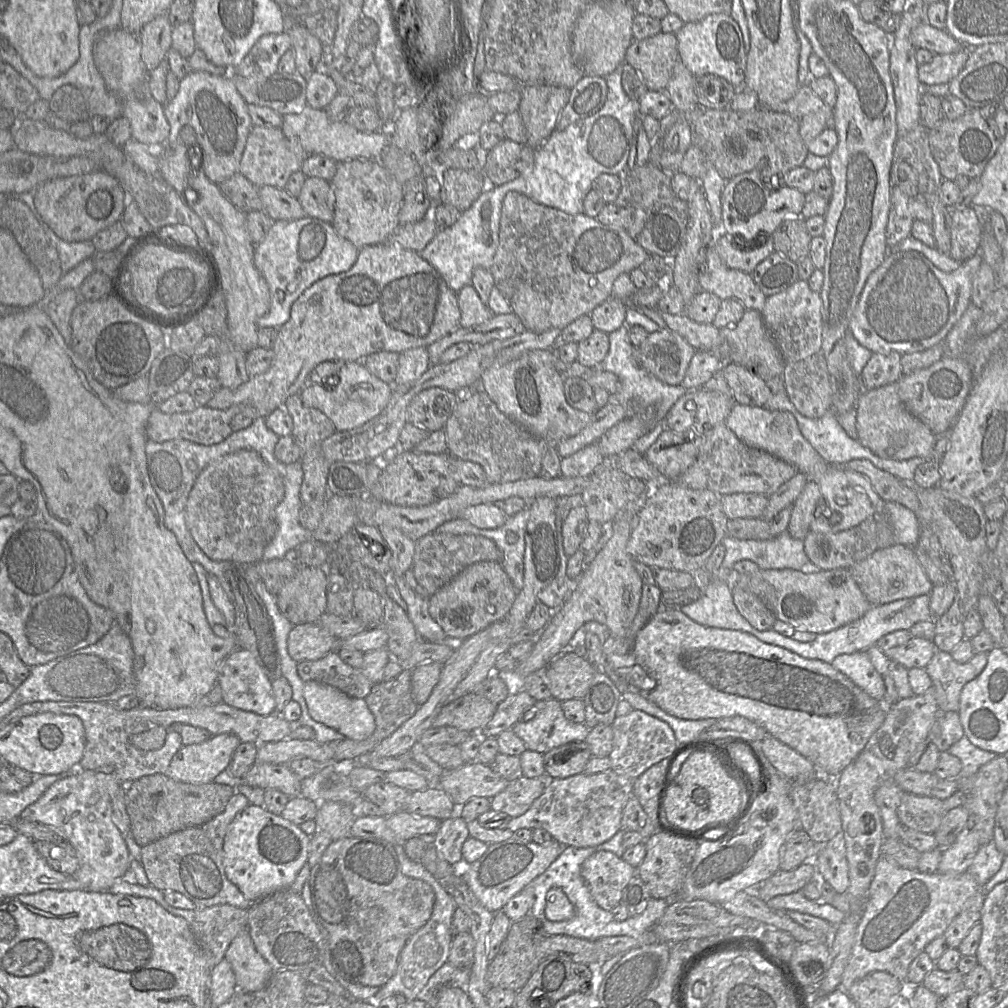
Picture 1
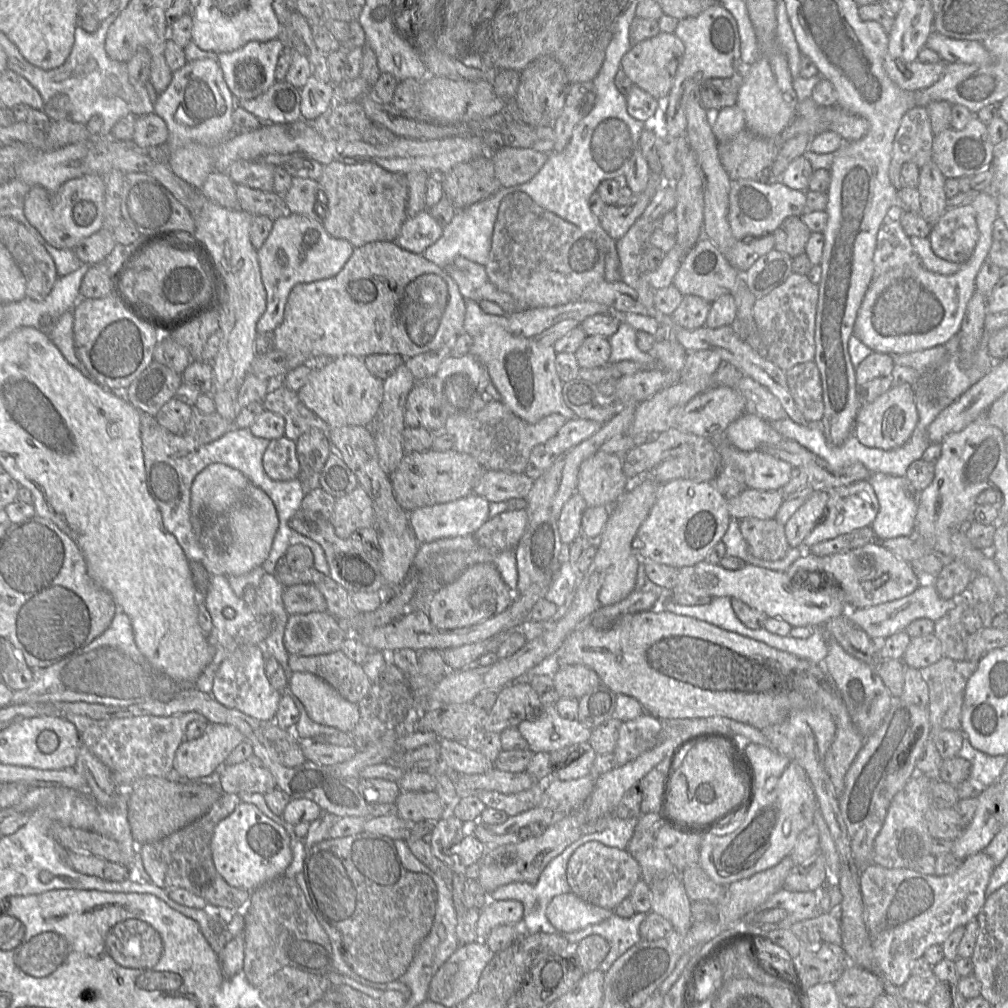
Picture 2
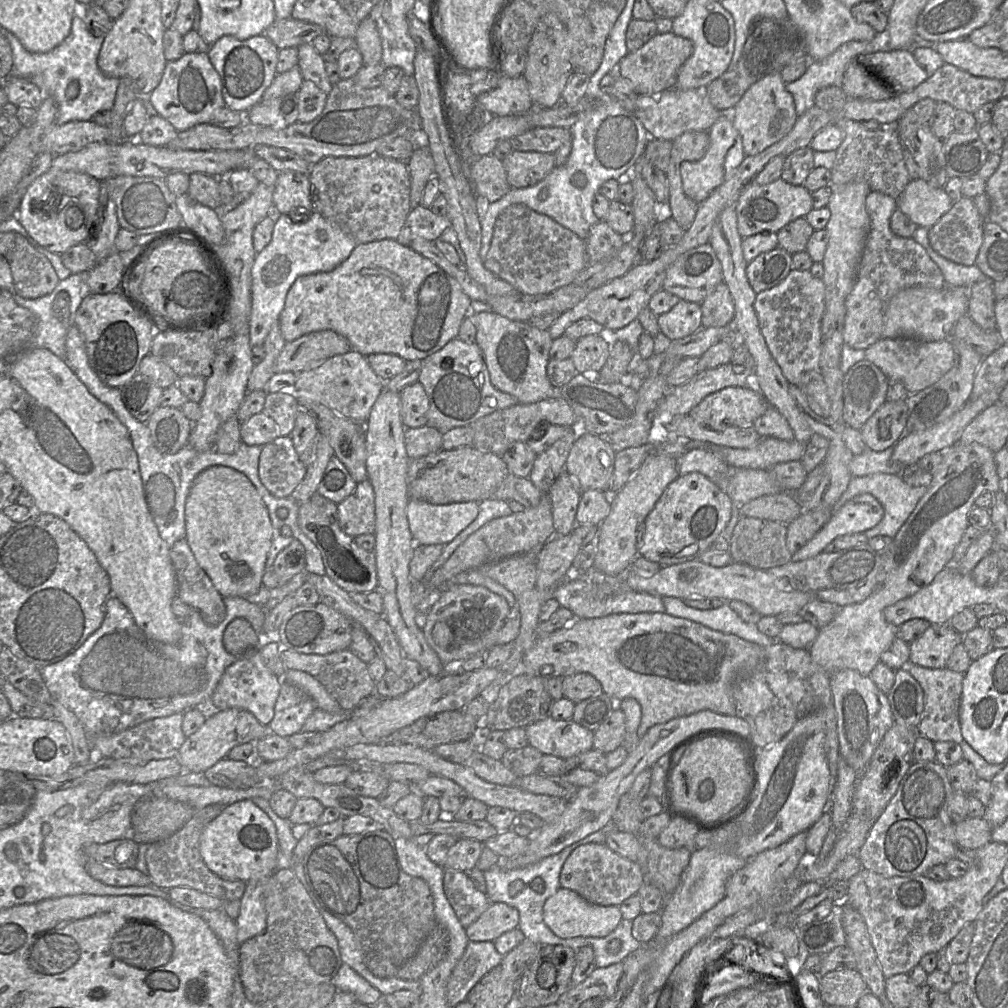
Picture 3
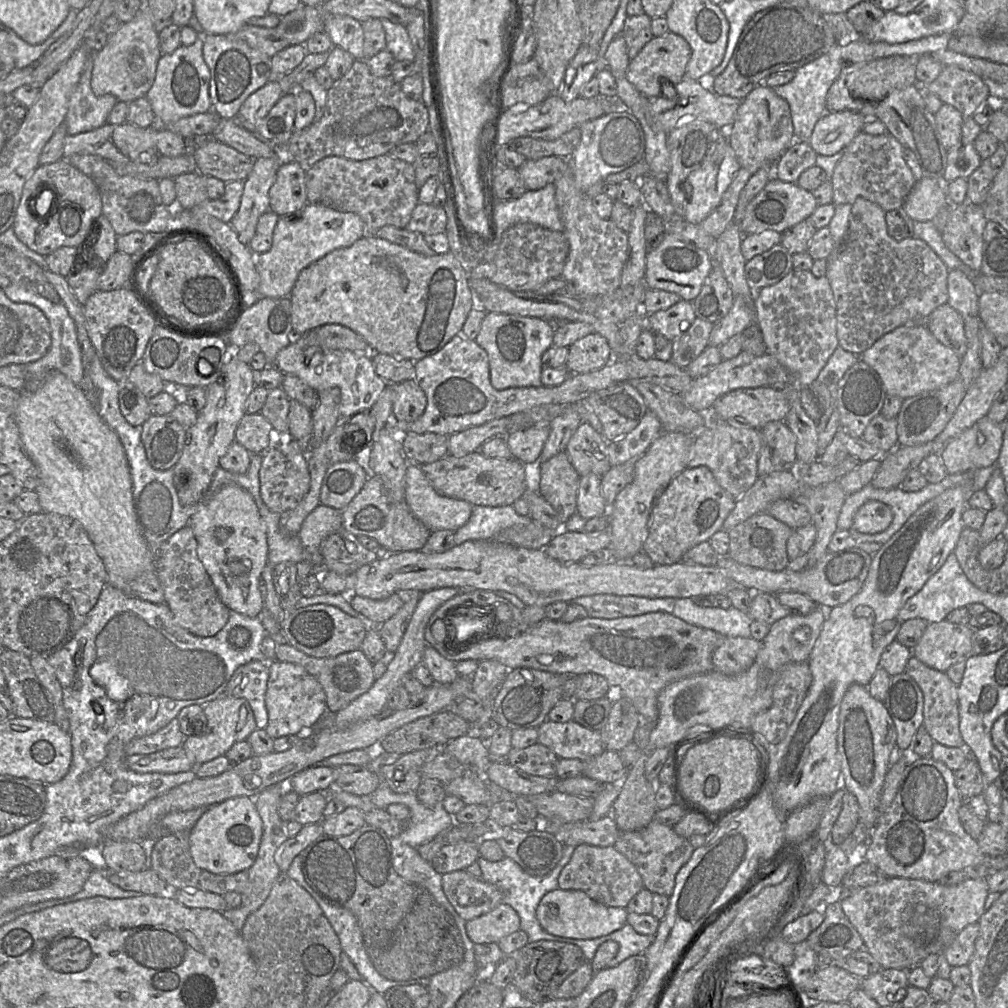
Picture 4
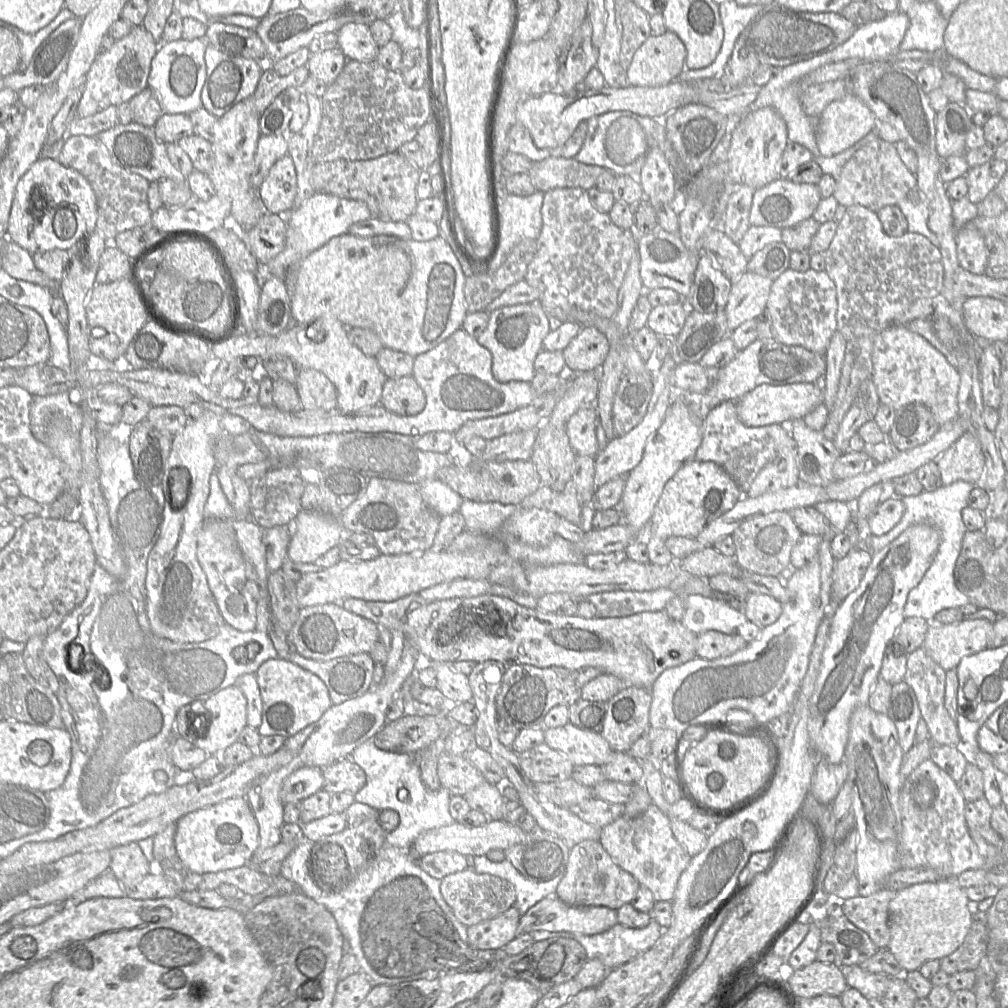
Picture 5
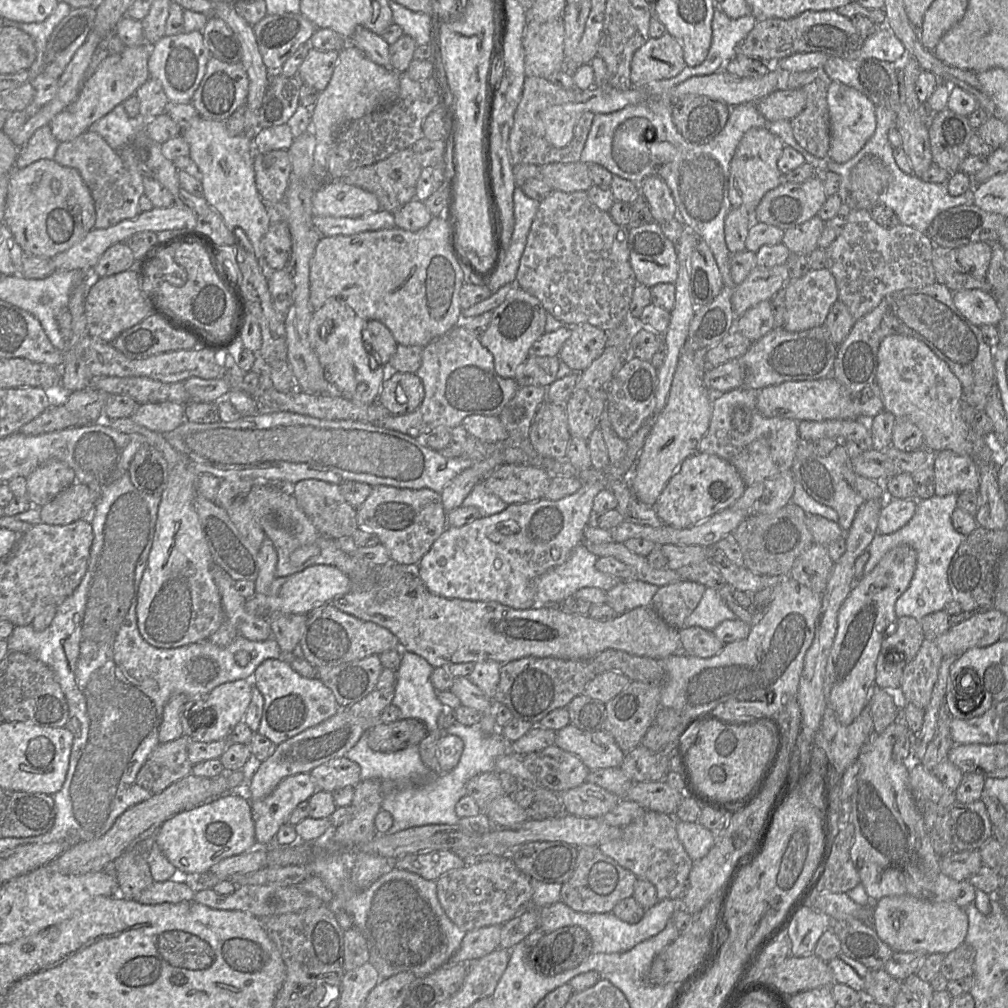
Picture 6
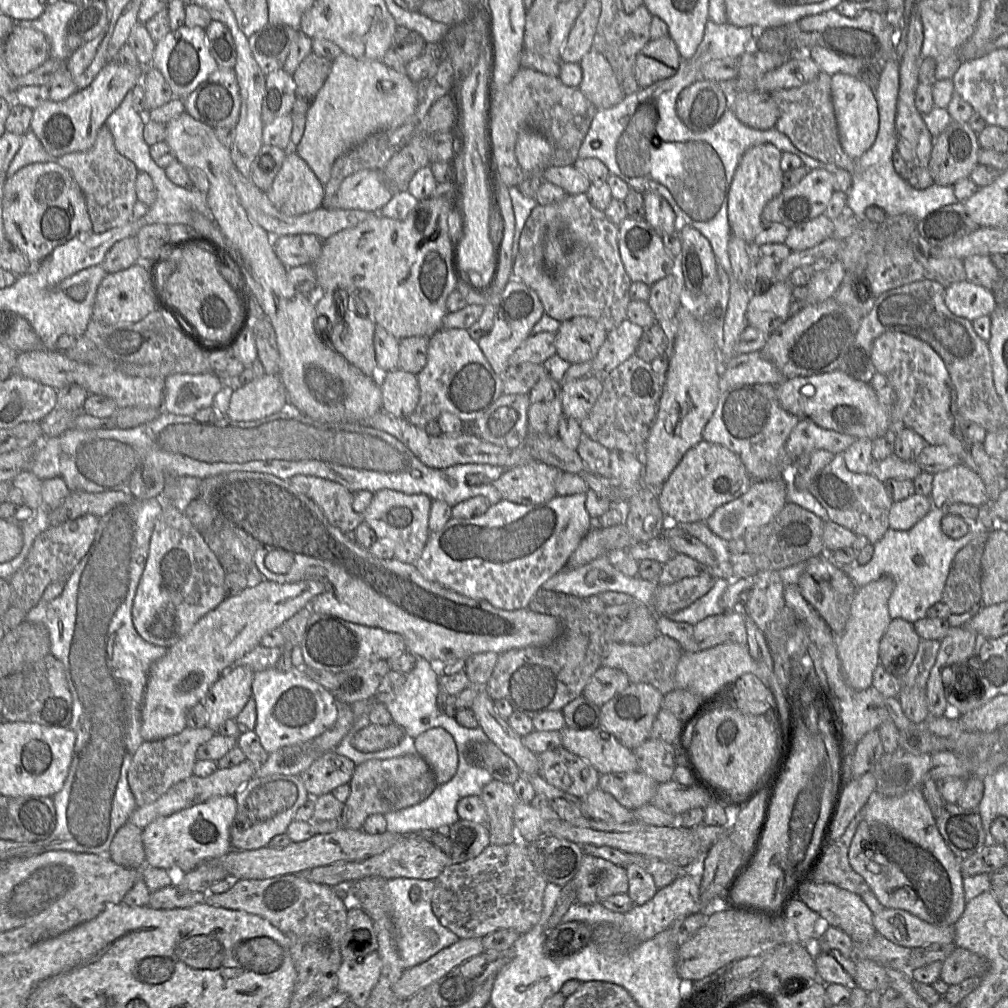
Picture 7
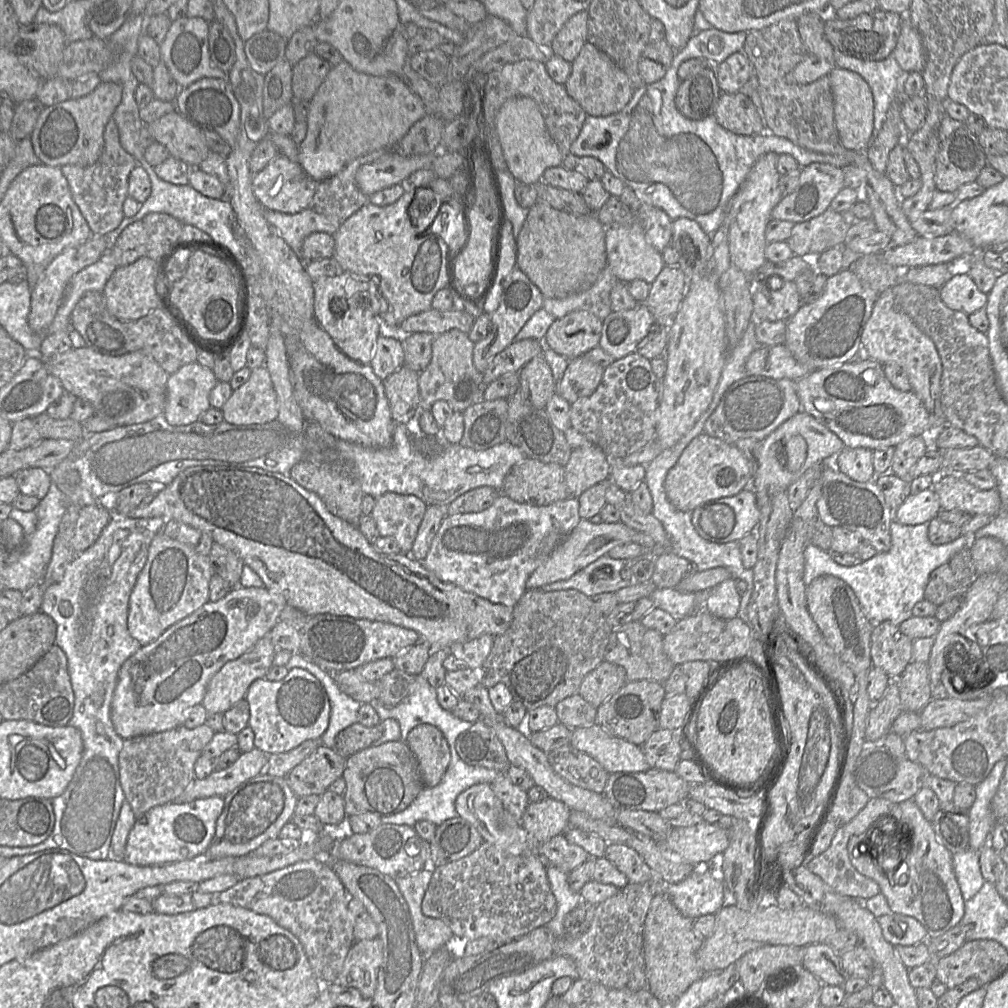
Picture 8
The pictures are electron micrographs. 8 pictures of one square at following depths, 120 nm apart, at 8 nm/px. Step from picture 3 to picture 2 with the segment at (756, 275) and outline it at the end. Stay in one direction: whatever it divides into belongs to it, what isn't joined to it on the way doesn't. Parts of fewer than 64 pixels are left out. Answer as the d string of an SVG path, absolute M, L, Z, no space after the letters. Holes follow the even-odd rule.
M774 248L759 257L743 275L748 288L757 299L785 282L791 273L792 258Z

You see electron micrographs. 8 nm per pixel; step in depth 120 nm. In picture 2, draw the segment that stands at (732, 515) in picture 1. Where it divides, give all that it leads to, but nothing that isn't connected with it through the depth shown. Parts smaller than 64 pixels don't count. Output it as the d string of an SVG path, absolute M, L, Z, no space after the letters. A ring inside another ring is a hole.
M745 489L728 499L728 512L731 519L774 519L784 499L785 496L780 491Z

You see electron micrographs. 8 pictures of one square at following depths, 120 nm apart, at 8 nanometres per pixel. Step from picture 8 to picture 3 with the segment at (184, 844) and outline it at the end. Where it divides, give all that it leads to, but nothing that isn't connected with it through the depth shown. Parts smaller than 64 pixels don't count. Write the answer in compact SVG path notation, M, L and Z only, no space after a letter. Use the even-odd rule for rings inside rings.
M251 799L225 806L204 828L199 851L206 866L216 875L228 880L247 882L271 875L278 868L279 844L275 824Z

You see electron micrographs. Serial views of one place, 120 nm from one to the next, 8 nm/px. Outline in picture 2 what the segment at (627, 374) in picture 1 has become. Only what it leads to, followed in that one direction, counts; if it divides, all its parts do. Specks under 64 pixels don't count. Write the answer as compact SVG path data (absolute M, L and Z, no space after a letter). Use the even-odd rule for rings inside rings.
M621 322L618 330L609 337L611 355L609 363L634 361L645 367L659 367L649 353L642 352L636 344L636 330L629 324Z

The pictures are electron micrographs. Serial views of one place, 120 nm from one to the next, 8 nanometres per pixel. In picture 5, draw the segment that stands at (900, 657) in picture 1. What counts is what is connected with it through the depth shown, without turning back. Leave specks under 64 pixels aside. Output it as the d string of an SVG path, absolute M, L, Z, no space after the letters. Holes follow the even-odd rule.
M986 619L931 623L922 648L945 671L954 669L964 657L986 649L993 624Z

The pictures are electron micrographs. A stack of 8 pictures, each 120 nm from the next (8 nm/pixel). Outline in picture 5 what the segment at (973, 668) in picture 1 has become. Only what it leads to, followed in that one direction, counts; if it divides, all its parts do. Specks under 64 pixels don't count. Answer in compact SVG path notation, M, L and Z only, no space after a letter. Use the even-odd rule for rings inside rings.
M922 647L908 655L905 681L915 692L921 712L921 718L926 722L930 738L937 745L961 745L956 720L944 706L946 671L939 666Z

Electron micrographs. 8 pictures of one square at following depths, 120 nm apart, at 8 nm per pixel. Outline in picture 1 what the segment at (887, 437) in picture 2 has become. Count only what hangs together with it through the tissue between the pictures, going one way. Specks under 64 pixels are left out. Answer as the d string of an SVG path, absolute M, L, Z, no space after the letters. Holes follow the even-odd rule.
M898 383L862 390L856 404L858 441L871 452L886 459L907 460L913 457L931 459L937 436L903 405Z

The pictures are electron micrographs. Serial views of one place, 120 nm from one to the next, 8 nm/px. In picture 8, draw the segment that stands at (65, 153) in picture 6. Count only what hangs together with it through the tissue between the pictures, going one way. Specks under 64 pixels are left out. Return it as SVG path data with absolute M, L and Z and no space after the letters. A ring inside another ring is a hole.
M112 118L106 124L103 139L103 151L94 164L61 167L62 173L67 179L72 198L94 236L104 236L112 232L124 219L123 203L128 197L129 174L138 164L135 158L122 148L118 128Z

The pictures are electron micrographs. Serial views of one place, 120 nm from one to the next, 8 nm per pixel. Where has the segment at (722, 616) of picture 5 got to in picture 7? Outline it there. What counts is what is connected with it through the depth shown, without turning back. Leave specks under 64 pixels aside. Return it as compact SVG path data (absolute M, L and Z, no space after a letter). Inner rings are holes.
M717 578L714 586L707 594L687 608L664 616L676 622L695 625L709 616L722 614L725 610L722 607L721 598L728 584L729 581L726 579Z

